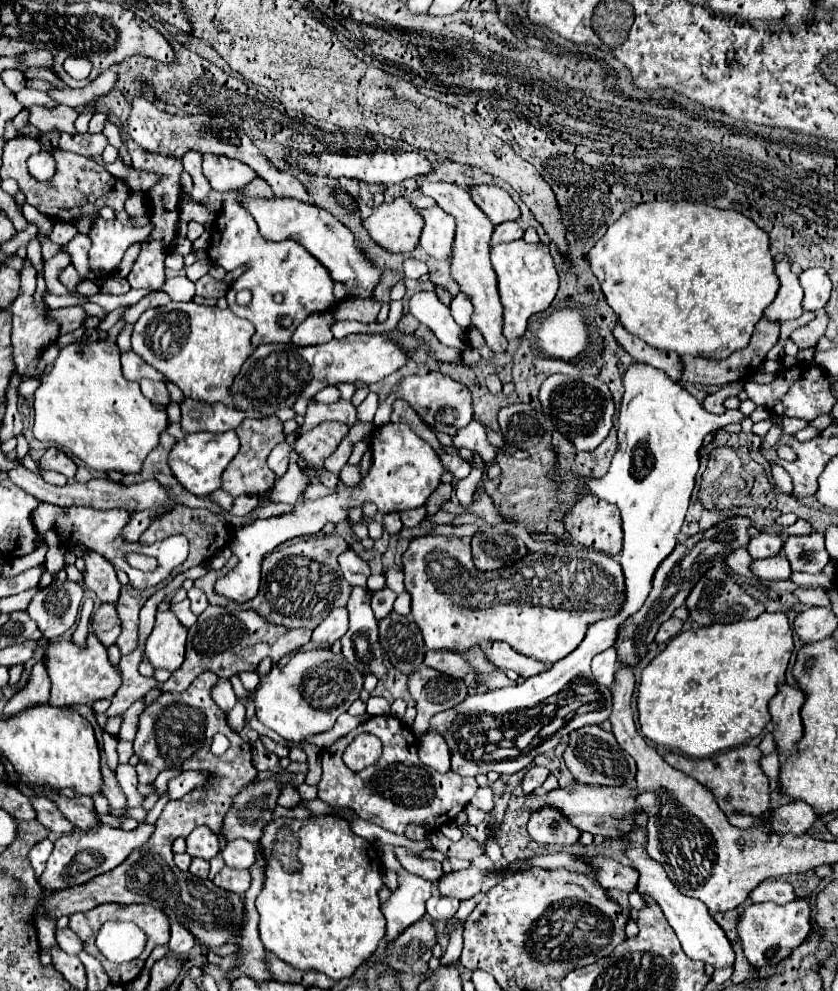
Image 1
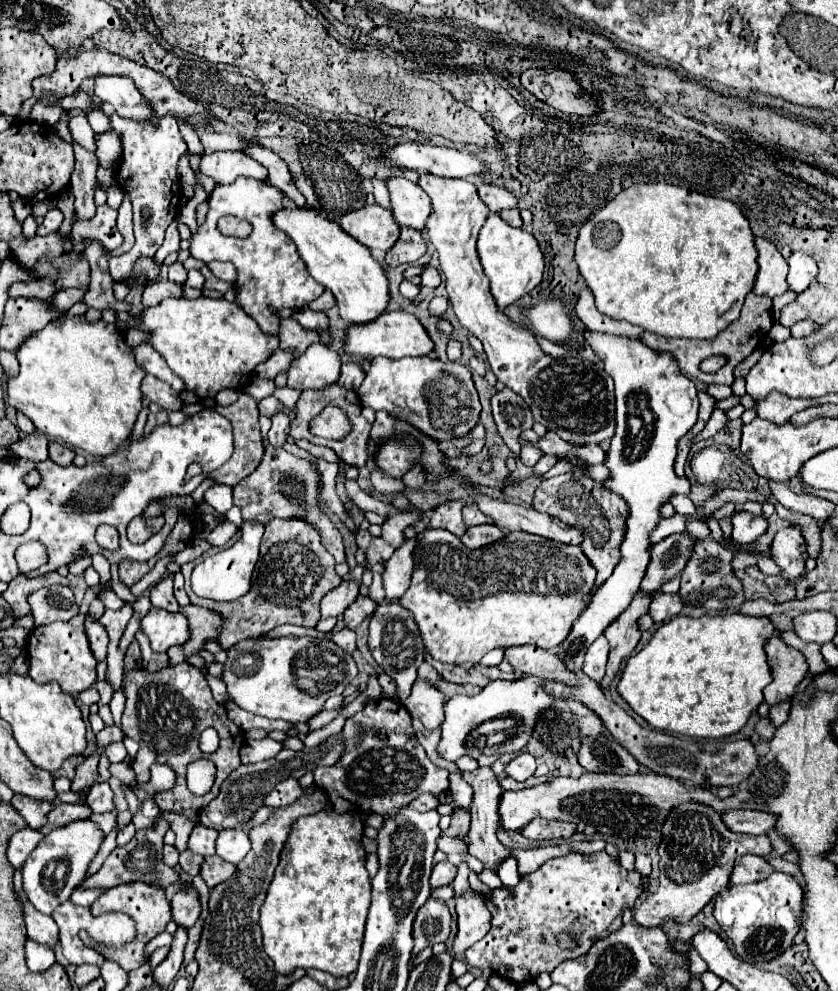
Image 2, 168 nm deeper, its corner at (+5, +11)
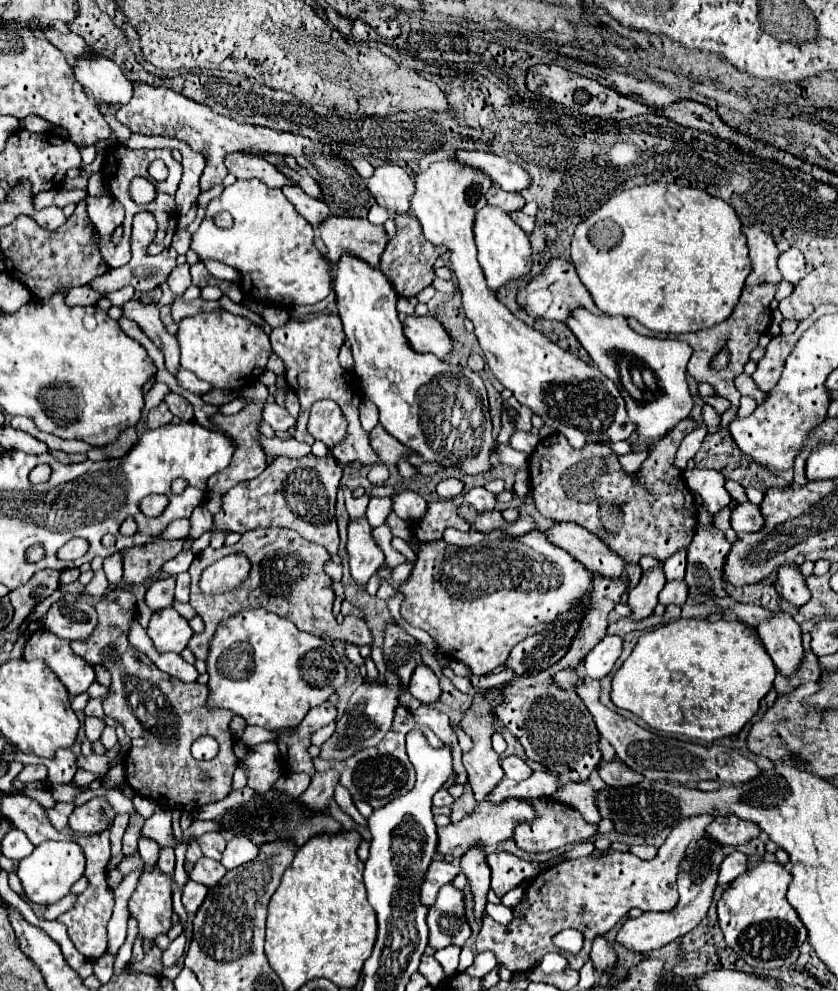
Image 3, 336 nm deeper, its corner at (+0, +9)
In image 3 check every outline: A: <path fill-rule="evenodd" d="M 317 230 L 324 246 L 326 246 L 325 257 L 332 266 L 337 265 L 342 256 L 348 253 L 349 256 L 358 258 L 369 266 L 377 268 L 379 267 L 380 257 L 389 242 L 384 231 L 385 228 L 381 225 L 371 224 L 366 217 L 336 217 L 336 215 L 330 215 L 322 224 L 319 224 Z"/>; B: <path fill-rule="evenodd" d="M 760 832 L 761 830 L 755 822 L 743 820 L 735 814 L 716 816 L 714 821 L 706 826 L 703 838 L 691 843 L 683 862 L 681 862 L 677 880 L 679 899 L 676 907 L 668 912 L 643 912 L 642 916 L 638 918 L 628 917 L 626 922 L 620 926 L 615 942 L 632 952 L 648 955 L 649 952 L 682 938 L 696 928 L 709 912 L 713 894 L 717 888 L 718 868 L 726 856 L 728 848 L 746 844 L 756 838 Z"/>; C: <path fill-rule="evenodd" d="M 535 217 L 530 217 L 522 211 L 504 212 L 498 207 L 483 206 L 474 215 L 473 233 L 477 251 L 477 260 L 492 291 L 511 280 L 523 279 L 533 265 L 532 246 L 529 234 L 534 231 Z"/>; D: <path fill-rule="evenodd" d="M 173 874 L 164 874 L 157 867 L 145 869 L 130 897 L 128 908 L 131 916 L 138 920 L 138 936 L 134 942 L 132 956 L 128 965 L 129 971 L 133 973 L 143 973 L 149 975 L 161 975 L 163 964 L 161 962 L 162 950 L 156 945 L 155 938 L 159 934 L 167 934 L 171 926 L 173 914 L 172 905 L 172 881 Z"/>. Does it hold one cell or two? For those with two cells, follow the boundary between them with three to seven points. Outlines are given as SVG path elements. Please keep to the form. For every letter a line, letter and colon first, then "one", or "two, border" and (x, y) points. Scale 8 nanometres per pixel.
A: one
B: two, border (705, 834), (711, 840), (727, 848)
C: two, border (509, 213), (509, 217), (528, 235)
D: two, border (154, 941), (146, 938), (142, 942), (143, 958), (130, 963)

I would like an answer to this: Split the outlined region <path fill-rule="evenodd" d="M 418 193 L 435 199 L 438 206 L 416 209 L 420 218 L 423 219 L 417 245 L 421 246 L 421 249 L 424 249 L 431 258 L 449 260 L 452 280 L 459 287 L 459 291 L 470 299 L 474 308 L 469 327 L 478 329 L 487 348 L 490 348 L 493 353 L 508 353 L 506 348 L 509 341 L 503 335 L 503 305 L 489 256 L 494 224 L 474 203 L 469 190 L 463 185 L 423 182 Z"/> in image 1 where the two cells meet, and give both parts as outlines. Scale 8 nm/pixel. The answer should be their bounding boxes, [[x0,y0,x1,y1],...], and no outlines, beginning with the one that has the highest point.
[[418,182,509,353],[416,209,455,260]]

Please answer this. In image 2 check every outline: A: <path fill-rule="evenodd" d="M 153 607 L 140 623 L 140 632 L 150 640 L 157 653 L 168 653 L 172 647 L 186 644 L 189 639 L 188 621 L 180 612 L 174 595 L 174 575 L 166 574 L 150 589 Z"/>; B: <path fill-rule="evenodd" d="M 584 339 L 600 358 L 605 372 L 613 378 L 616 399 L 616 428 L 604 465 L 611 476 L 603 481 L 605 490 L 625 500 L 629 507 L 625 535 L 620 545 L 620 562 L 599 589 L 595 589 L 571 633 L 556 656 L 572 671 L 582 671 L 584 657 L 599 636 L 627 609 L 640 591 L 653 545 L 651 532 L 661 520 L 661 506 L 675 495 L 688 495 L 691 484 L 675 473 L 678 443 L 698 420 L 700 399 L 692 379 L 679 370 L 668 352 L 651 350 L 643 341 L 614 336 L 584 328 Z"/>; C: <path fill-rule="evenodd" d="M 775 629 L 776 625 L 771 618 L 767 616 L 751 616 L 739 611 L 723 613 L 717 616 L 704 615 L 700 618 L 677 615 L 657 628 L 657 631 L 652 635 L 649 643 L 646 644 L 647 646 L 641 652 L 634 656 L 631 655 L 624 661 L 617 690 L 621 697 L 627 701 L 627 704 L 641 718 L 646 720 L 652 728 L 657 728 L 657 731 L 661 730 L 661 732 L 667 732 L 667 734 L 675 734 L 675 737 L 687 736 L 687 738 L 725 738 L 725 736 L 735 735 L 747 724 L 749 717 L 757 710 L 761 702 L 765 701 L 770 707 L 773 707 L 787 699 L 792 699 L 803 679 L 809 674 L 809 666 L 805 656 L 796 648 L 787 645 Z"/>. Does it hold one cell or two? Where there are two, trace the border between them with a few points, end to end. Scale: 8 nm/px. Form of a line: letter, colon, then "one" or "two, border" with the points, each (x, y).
A: two, border (153, 607), (162, 607), (169, 611), (179, 612)
B: one
C: two, border (777, 634), (764, 646), (766, 664), (771, 677), (770, 682), (762, 690), (764, 700)

